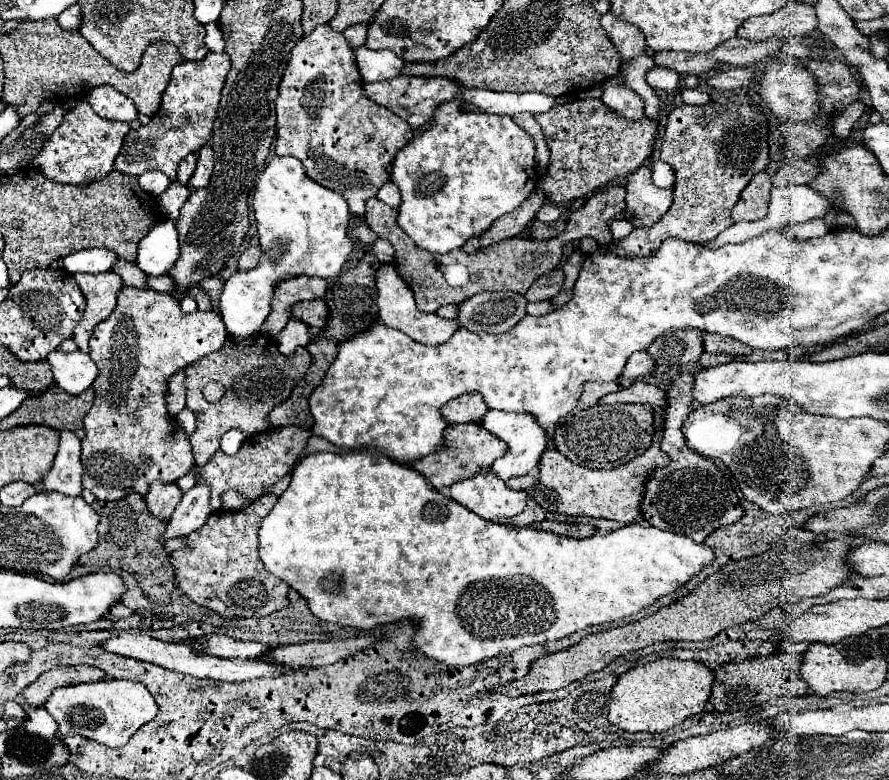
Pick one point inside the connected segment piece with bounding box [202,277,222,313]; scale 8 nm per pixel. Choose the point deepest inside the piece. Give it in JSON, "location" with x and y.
{"location":[213,285]}

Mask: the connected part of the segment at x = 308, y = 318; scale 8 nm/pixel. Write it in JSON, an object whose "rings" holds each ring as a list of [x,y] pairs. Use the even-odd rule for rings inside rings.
{"rings":[[[322,299],[302,301],[290,309],[290,315],[292,315],[292,319],[306,323],[314,331],[314,329],[318,329],[318,325],[322,325],[322,317],[326,317],[326,307],[322,305]]]}

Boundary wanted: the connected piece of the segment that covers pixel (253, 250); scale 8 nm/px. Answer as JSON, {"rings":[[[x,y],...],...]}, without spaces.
{"rings":[[[248,247],[244,249],[244,253],[238,259],[238,269],[246,271],[246,269],[254,269],[258,265],[260,259],[260,247]]]}

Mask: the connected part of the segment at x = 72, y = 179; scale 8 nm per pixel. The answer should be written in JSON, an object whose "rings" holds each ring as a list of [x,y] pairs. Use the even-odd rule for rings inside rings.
{"rings":[[[84,101],[78,109],[72,109],[64,115],[60,127],[56,129],[54,137],[50,139],[50,145],[42,149],[38,155],[38,161],[34,161],[34,167],[48,179],[54,179],[58,183],[92,183],[102,177],[106,177],[114,167],[114,159],[122,149],[122,141],[126,133],[130,131],[130,125],[120,121],[110,121],[104,117],[98,117],[94,109]]]}

